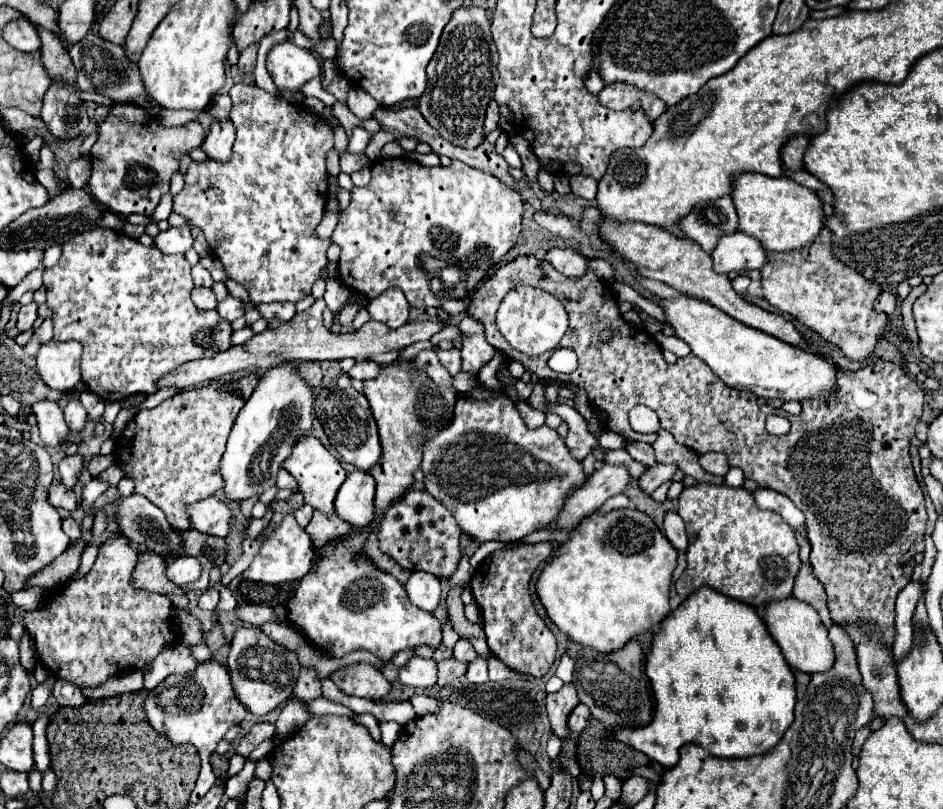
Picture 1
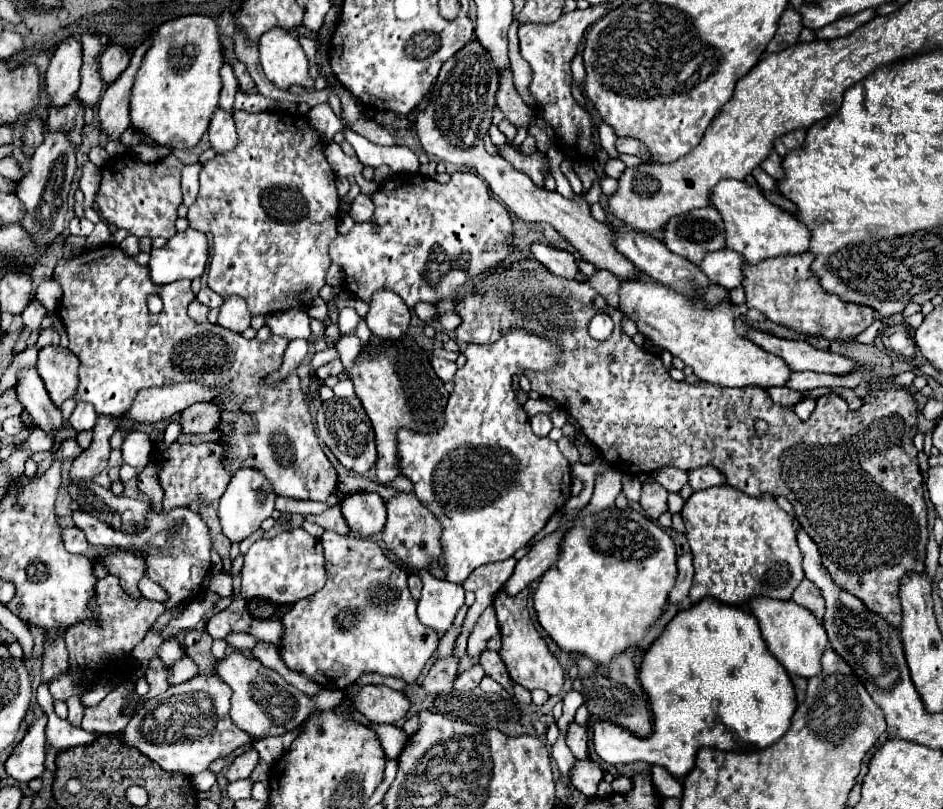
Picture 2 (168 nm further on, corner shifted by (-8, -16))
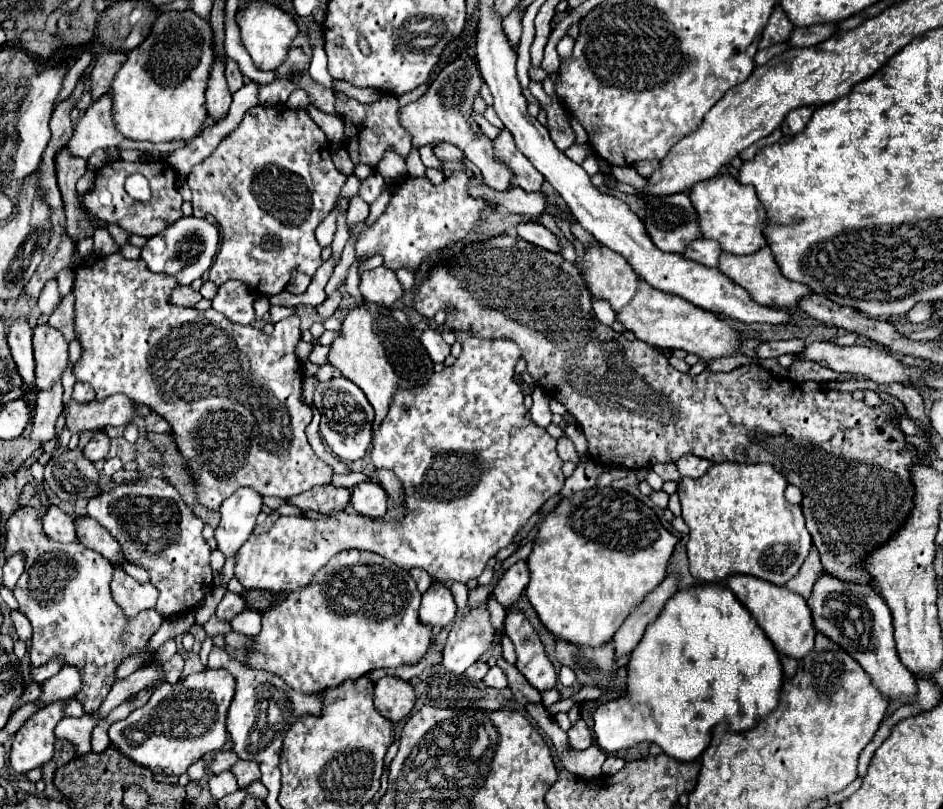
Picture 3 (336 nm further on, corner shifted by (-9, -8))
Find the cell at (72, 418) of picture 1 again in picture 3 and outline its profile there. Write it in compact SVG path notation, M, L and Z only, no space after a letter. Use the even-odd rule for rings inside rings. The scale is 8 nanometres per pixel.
M76 382L72 398L76 402L92 402L96 398L96 392L94 392L94 388L88 382Z

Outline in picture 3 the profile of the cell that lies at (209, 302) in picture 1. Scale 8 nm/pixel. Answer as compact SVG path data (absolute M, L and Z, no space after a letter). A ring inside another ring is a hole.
M178 286L170 294L170 304L178 304L178 306L194 306L200 300L202 300L200 292L194 292L190 286Z

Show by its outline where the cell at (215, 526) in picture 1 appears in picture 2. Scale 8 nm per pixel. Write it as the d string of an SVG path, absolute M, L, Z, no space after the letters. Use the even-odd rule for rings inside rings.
M175 508L171 512L159 512L159 514L151 510L147 518L147 528L141 534L125 534L125 532L111 530L111 526L99 522L95 516L83 510L75 510L71 514L71 520L75 522L77 528L85 532L89 544L119 546L119 548L137 546L141 550L149 550L149 554L145 556L147 576L169 592L169 600L165 602L167 610L171 610L177 604L185 604L201 594L201 582L211 568L213 540L209 534L209 526L203 522L203 518L195 510Z

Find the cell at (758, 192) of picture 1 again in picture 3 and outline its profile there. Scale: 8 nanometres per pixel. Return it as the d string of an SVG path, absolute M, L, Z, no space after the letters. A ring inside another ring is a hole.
M724 174L724 176L714 176L710 180L698 182L690 190L688 198L692 200L694 210L698 212L702 238L716 240L724 252L752 254L766 246L766 238L764 238L766 212L762 210L762 204L758 202L754 188L742 186L736 182L736 178Z

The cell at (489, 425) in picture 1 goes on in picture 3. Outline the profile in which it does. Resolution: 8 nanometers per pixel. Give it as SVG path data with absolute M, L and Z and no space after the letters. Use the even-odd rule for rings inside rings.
M468 338L462 344L462 352L456 358L456 362L452 366L446 366L440 374L430 376L428 384L422 386L414 386L412 390L398 390L392 396L390 402L390 410L386 414L386 418L382 420L380 428L372 434L372 450L371 459L377 468L390 468L394 470L394 474L398 476L398 480L402 482L404 494L406 494L406 510L402 520L394 520L394 522L378 522L378 520L370 520L370 518L360 516L356 512L326 512L322 514L322 518L304 518L304 516L280 516L274 526L260 536L250 536L246 540L246 544L238 550L236 554L236 564L234 564L234 576L238 578L238 582L246 588L262 588L262 590L274 590L274 592L294 592L300 590L302 586L306 586L310 582L310 578L316 574L316 570L320 570L320 566L324 566L336 552L348 550L348 548L356 548L356 550L370 550L376 554L382 554L384 558L392 560L394 564L398 564L400 568L422 568L426 570L434 580L458 580L458 582L468 582L472 578L478 578L482 574L482 570L486 568L488 560L500 550L512 544L514 534L518 532L520 526L524 526L524 522L554 494L558 494L564 486L564 474L562 474L562 460L556 454L556 440L540 426L536 426L530 418L530 412L524 408L524 394L520 390L520 386L514 380L514 364L520 358L520 348L512 342L512 340L484 340L484 338Z

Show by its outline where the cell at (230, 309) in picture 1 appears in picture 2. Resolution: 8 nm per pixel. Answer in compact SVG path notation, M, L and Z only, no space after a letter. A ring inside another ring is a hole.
M239 296L225 298L225 302L223 302L221 310L219 310L217 324L231 330L231 332L241 334L241 332L245 332L249 328L249 322L251 322L251 316L249 316L245 300L241 300Z

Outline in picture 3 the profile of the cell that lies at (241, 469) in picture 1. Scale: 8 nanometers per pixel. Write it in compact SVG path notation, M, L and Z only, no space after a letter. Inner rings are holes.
M240 488L220 506L222 520L214 532L218 550L230 558L248 540L262 510L262 496L252 488Z

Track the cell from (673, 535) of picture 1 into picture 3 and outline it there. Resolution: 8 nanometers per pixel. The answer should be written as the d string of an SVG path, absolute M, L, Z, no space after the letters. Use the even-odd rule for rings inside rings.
M668 576L662 580L662 584L658 584L658 588L654 588L650 594L646 594L646 600L642 604L638 604L638 608L634 608L630 612L630 616L622 622L622 626L618 628L618 632L614 634L614 654L616 660L630 654L632 648L636 648L636 644L640 642L646 626L656 620L658 612L664 608L666 600L678 590L678 580L676 576Z

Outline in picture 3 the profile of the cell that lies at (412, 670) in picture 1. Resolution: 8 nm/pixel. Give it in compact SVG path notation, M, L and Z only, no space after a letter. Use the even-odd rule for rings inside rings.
M486 604L470 608L452 626L446 646L442 666L454 674L464 674L476 660L482 658L494 644L496 630L490 624L490 612Z

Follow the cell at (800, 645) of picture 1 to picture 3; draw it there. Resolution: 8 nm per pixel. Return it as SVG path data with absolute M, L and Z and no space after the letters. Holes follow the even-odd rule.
M746 574L728 576L726 586L734 592L734 596L740 600L740 604L744 604L744 608L750 610L750 614L754 616L758 626L764 630L764 634L770 638L770 642L774 644L774 648L780 654L800 660L814 648L816 630L812 624L812 614L810 614L810 608L806 606L806 600L800 594L794 594L784 586L776 586L776 584L764 582L760 578L746 576Z

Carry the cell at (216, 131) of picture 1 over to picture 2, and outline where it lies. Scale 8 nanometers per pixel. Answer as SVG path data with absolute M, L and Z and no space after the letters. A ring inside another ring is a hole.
M217 110L213 114L211 126L209 126L209 140L211 140L211 148L221 154L221 152L231 152L233 148L237 148L237 132L235 132L235 122L233 116L225 110Z

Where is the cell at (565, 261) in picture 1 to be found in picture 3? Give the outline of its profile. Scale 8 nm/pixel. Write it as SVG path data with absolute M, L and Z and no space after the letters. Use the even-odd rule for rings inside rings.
M536 222L518 224L518 226L516 226L516 234L518 234L520 238L528 240L528 242L534 244L534 246L546 248L546 250L550 250L550 252L560 252L558 238L556 238L548 228L544 228L542 224L536 224Z

